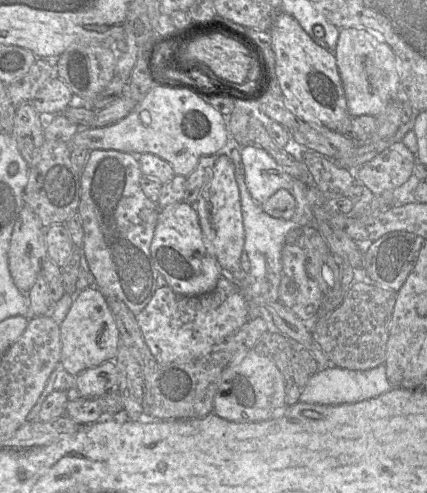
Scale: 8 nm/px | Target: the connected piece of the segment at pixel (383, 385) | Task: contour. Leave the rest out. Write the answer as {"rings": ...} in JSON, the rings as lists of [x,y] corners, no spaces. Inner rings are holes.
{"rings":[[[385,363],[364,371],[344,369],[331,364],[311,375],[307,385],[302,388],[299,401],[322,405],[350,404],[376,398],[391,388],[392,385],[386,375]]]}

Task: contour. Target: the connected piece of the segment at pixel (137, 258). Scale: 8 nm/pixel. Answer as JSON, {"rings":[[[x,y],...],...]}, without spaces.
{"rings":[[[91,150],[88,154],[86,163],[80,173],[80,202],[78,213],[82,220],[84,231],[82,250],[89,264],[89,271],[94,276],[94,284],[105,297],[115,297],[121,300],[134,315],[138,315],[153,297],[157,287],[156,278],[160,274],[155,269],[150,255],[150,245],[153,239],[154,230],[158,220],[159,207],[146,197],[140,186],[142,173],[140,170],[138,157],[131,153],[121,152],[117,150]]]}

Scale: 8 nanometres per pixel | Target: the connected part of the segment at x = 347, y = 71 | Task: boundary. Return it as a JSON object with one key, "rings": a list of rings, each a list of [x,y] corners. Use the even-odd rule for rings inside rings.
{"rings":[[[354,27],[340,29],[334,57],[351,117],[376,117],[401,95],[394,54],[386,43],[379,41],[369,31]]]}

